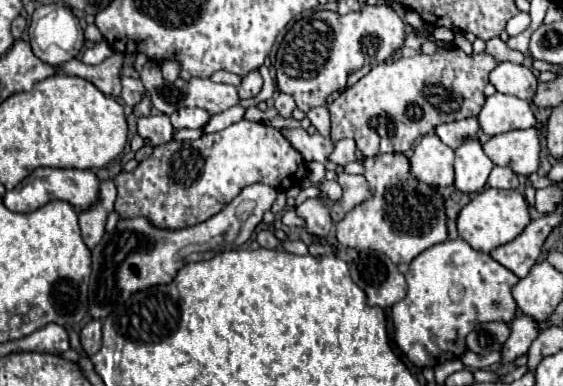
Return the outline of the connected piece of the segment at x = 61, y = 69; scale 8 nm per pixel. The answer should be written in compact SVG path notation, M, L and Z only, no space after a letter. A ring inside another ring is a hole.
M114 53L106 61L102 61L100 65L94 65L94 67L84 65L80 59L70 59L66 63L56 65L56 73L60 73L60 75L76 75L76 77L88 79L102 93L118 97L120 91L122 91L122 85L120 85L122 65L124 65L124 55Z

